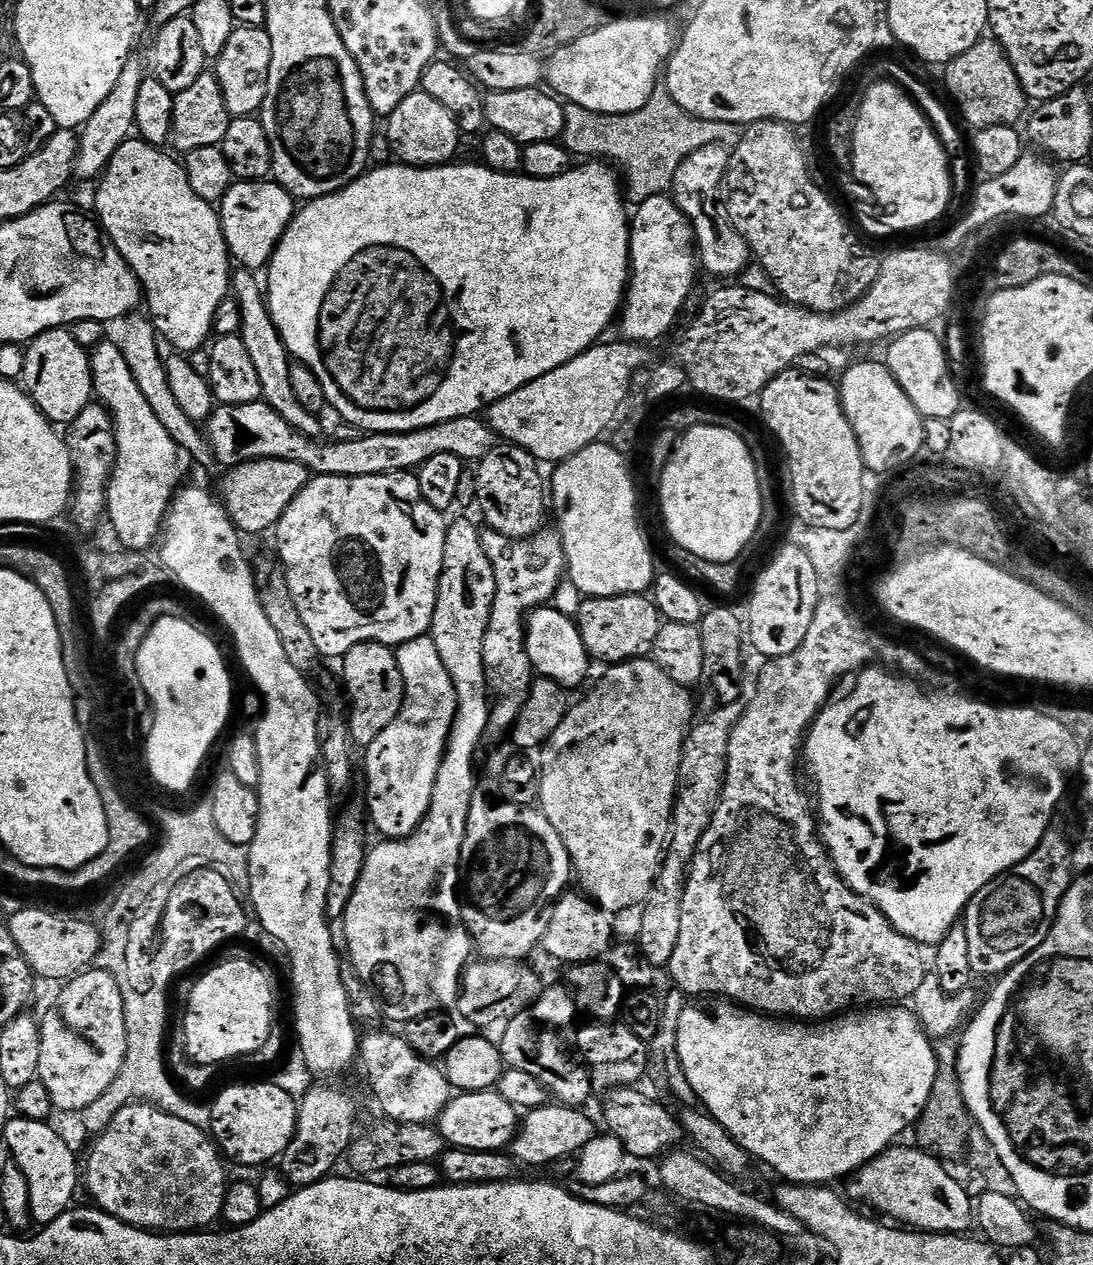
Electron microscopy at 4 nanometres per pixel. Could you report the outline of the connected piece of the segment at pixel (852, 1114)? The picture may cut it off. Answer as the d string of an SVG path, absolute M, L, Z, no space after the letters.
M708 1002L705 1003L708 1004L705 1008L700 1004L703 1003L689 1003L682 1010L682 1018L679 1019L677 1048L682 1070L685 1071L690 1086L708 1115L713 1116L747 1150L749 1156L759 1163L761 1160L762 1163L769 1164L781 1176L781 1181L789 1184L828 1186L836 1182L832 1180L843 1181L851 1177L861 1166L869 1164L878 1154L893 1147L899 1141L896 1139L907 1128L909 1131L919 1120L926 1106L926 1098L930 1098L930 1089L934 1087L936 1073L936 1050L911 1007L868 1006L863 1010L837 1015L827 1022L797 1022L792 1018L777 1018L762 1012L753 1012L751 1008L735 1002Z

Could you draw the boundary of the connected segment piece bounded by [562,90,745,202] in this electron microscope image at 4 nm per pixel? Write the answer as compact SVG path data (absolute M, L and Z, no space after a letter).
M658 90L642 110L630 114L598 114L577 104L568 104L564 110L562 143L573 157L584 156L580 158L611 162L617 169L624 168L627 191L629 188L633 201L639 202L671 193L674 174L678 174L682 162L686 162L694 150L711 144L734 146L742 142L744 129L743 124L710 122L692 116L682 110L667 91Z

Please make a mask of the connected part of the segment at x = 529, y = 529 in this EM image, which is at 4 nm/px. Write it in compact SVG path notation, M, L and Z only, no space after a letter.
M497 443L478 462L476 500L489 529L512 540L528 540L545 527L546 480L540 477L541 465L517 444Z

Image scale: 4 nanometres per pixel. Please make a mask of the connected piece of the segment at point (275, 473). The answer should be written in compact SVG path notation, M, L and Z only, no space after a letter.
M248 460L245 464L237 464L229 467L224 476L224 481L220 484L219 499L228 517L236 523L241 533L264 532L275 529L276 523L286 514L286 510L298 498L298 494L308 485L310 473L306 466L298 462L286 462L285 460Z

